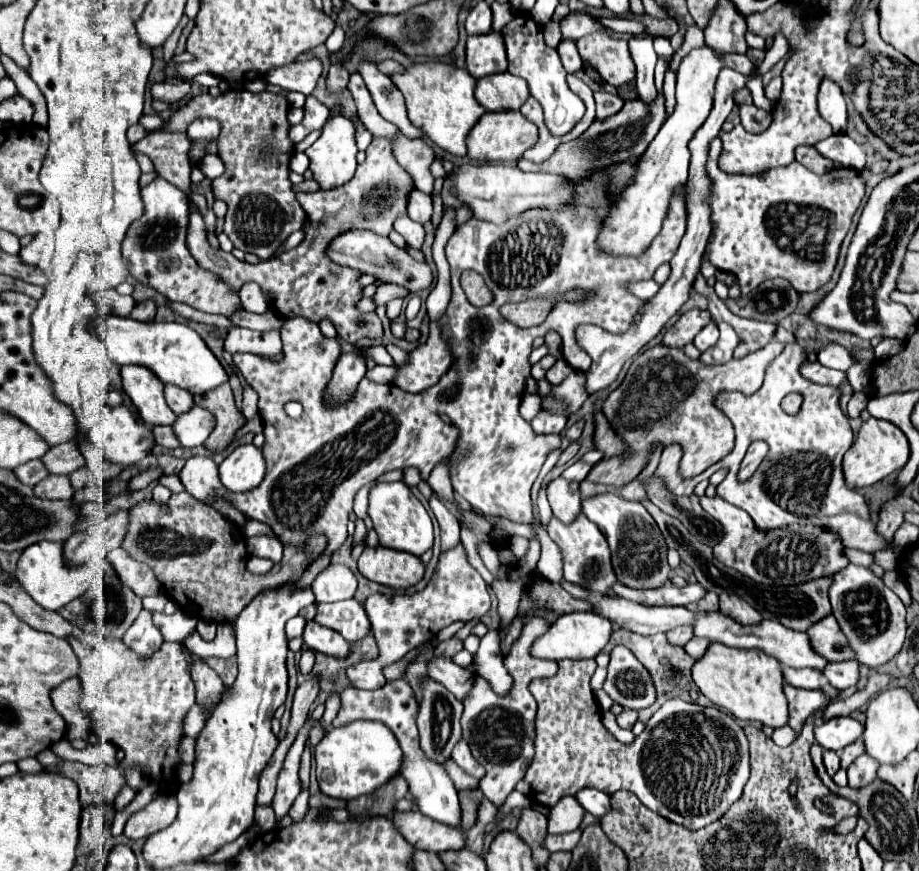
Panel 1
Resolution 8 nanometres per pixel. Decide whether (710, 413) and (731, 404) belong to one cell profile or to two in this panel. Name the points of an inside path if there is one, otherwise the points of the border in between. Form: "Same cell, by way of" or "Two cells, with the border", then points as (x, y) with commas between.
Two cells, with the border (735, 433), (734, 425), (731, 423), (730, 418), (725, 415), (721, 408), (716, 406), (716, 396), (721, 392), (739, 392), (747, 396), (756, 392)

